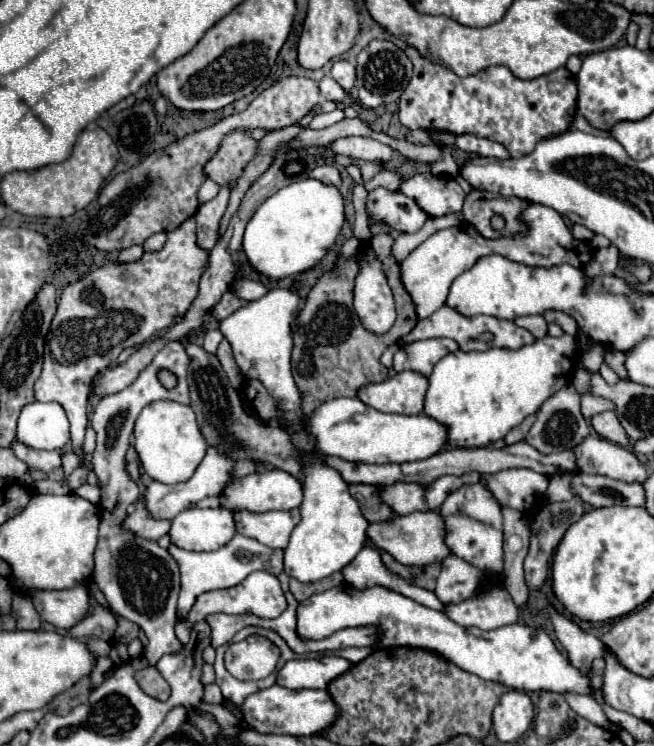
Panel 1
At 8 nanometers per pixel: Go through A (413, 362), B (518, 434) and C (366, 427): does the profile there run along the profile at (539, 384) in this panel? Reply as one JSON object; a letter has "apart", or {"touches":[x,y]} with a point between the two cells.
{"A":{"touches":[440,359]},"B":{"touches":[517,425]},"C":{"touches":[441,423]}}

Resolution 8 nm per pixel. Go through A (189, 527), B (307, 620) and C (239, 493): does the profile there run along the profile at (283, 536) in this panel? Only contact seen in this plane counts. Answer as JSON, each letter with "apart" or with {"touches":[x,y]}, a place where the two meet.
{"A":{"touches":[234,522]},"B":"apart","C":{"touches":[265,511]}}

